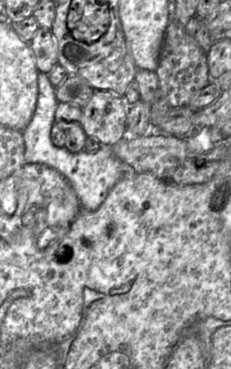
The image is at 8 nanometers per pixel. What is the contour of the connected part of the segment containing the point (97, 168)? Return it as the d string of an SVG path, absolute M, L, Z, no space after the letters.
M39 72L36 108L30 123L22 131L26 163L45 164L57 170L71 184L81 209L94 211L101 205L109 191L119 180L136 171L114 155L111 145L102 145L95 152L82 150L79 153L72 153L64 146L56 147L51 141L50 134L55 122L57 105L58 100L55 96L55 87L51 84L48 74Z

